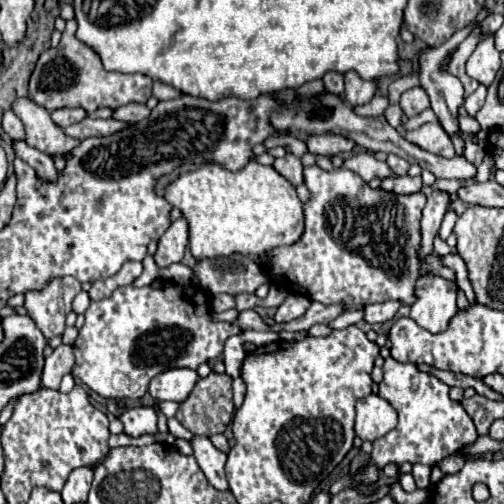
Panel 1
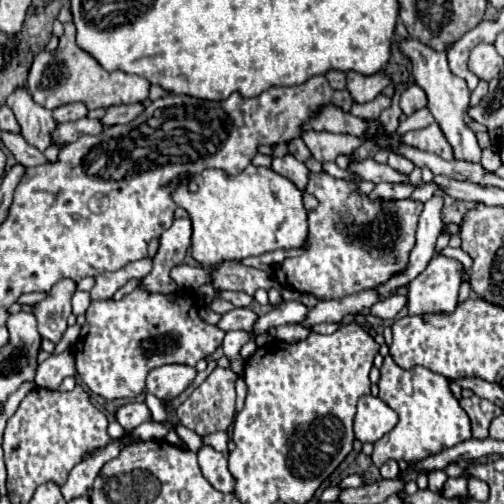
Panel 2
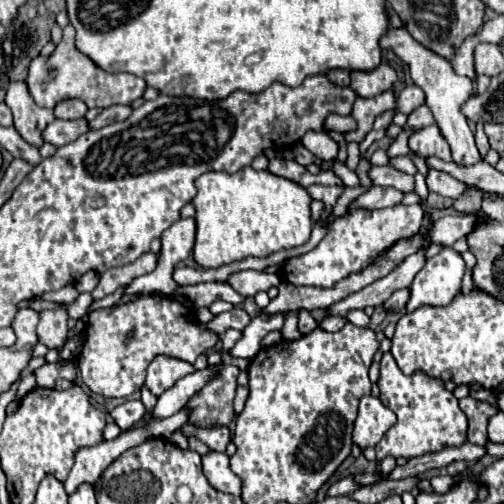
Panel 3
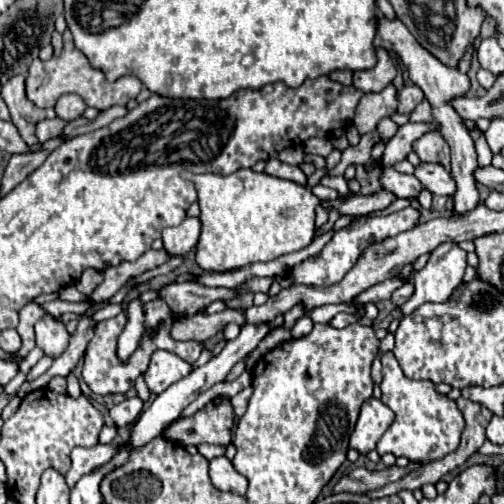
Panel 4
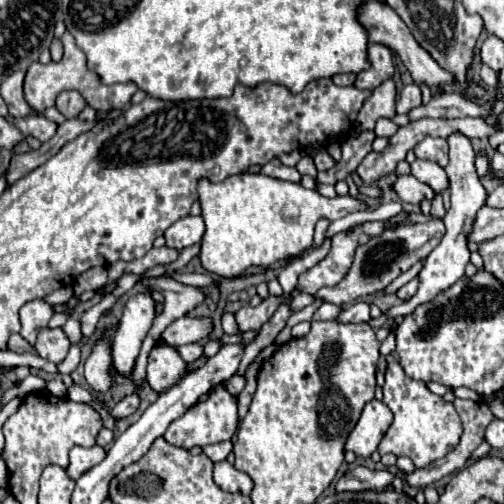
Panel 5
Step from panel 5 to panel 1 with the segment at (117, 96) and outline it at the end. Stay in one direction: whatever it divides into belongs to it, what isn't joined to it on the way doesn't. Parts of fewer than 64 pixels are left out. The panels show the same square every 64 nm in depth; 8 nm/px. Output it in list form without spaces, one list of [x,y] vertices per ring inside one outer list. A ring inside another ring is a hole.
[[[76,20],[66,22],[66,30],[62,32],[62,40],[56,48],[50,48],[40,56],[40,64],[30,78],[30,98],[54,112],[58,108],[84,108],[86,112],[94,112],[96,108],[120,108],[124,104],[144,104],[152,96],[152,78],[144,74],[120,74],[106,72],[100,56],[80,42],[76,36]]]

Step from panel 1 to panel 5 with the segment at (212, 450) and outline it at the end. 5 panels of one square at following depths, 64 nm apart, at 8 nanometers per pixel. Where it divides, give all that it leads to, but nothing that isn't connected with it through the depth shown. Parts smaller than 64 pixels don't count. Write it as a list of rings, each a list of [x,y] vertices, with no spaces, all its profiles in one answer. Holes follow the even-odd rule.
[[[228,460],[214,464],[214,482],[226,490],[226,492],[242,492],[250,494],[252,490],[252,478],[240,470],[236,470]]]

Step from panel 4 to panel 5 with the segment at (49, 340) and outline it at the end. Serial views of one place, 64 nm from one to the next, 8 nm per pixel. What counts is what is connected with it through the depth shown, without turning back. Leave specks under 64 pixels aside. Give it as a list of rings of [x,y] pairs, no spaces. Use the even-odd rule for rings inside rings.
[[[40,328],[38,330],[38,340],[34,344],[34,350],[44,360],[58,364],[68,354],[68,348],[70,348],[70,340],[62,328]]]

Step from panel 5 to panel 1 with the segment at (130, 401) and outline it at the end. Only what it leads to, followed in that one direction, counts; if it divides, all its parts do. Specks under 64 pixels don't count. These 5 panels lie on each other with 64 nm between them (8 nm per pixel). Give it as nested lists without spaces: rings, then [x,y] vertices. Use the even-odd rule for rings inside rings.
[[[140,406],[140,408],[128,408],[122,412],[120,416],[122,424],[124,424],[124,432],[132,438],[144,436],[144,434],[156,434],[156,422],[158,422],[158,414],[154,408],[150,406]]]

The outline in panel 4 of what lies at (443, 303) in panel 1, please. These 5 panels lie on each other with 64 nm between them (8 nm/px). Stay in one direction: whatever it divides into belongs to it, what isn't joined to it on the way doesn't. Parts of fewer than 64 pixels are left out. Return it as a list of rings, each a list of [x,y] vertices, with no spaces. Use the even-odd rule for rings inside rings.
[[[440,244],[432,250],[428,264],[412,278],[414,294],[400,308],[402,314],[412,314],[424,302],[446,302],[462,284],[466,270],[466,252],[458,244]]]

